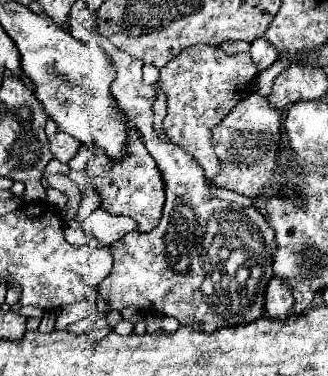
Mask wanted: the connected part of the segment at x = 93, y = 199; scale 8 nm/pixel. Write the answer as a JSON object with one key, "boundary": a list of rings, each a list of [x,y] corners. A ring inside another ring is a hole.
{"boundary":[[[90,189],[90,191],[84,193],[84,199],[82,199],[80,209],[78,209],[78,213],[76,213],[74,219],[80,223],[80,221],[84,221],[84,217],[88,217],[98,207],[100,207],[100,195],[94,189]]]}

